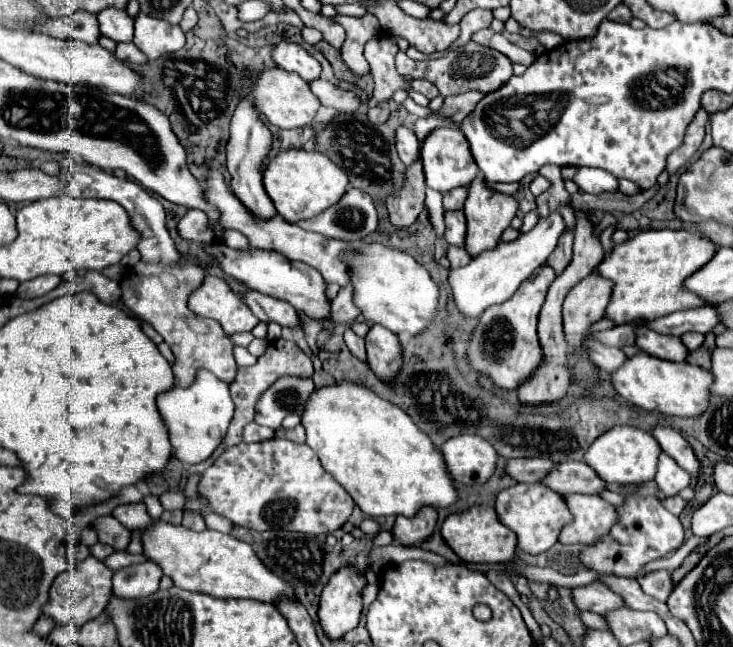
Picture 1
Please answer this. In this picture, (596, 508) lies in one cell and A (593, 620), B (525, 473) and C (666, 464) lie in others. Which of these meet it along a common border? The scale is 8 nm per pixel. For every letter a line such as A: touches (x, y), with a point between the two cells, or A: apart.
A: apart
B: apart
C: apart

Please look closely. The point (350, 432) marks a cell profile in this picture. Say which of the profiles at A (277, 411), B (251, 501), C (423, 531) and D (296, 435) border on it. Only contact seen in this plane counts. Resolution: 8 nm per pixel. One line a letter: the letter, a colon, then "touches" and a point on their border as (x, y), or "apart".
A: touches (307, 401)
B: touches (331, 475)
C: touches (416, 511)
D: touches (304, 432)

